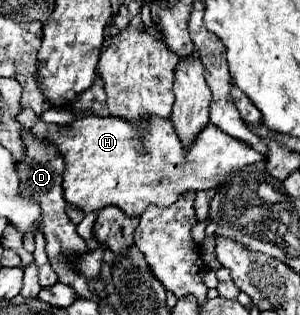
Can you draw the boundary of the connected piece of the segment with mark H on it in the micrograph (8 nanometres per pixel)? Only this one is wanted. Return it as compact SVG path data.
M90 115L66 127L50 125L54 133L44 139L50 139L66 161L64 197L84 213L116 205L128 217L138 217L152 203L168 207L188 189L216 189L230 173L262 161L256 149L244 145L244 141L232 139L212 123L194 137L188 149L182 145L172 121L162 117L128 121L112 115Z

